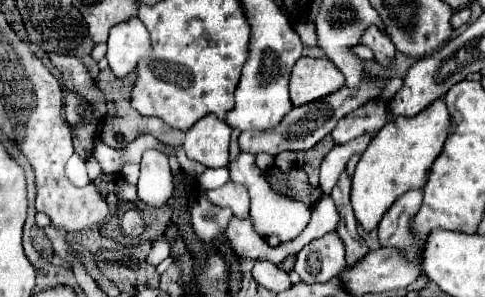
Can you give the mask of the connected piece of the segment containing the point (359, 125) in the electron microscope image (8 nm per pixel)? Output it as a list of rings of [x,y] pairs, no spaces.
[[[370,101],[364,107],[356,109],[354,113],[346,115],[344,119],[340,119],[336,129],[332,131],[334,143],[348,143],[350,139],[354,139],[358,135],[380,131],[382,125],[388,121],[386,107],[388,107],[386,103]]]

